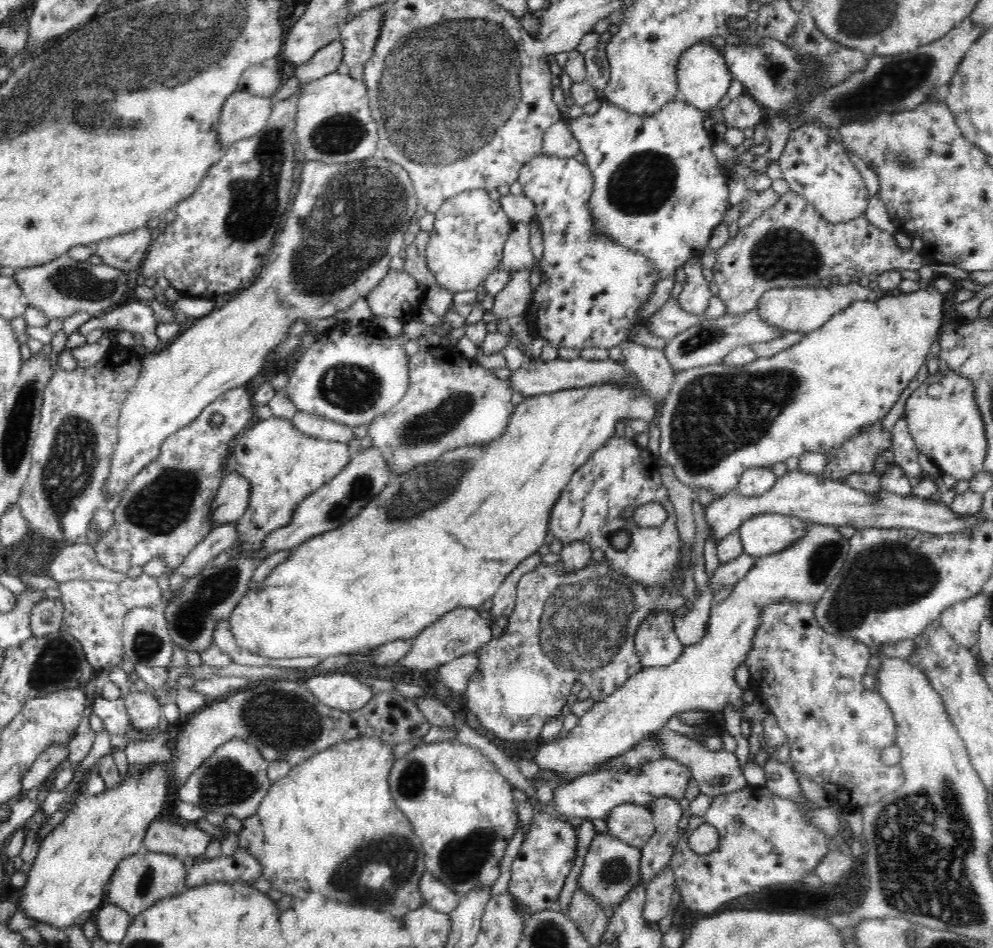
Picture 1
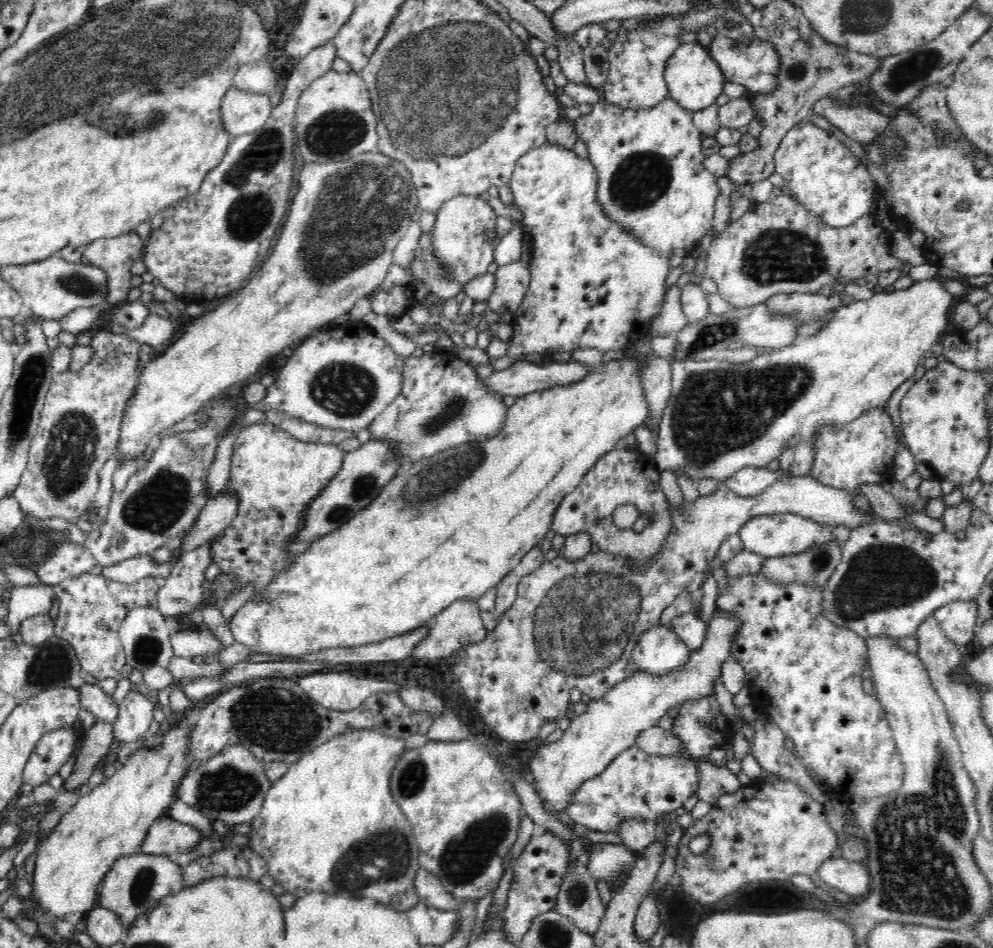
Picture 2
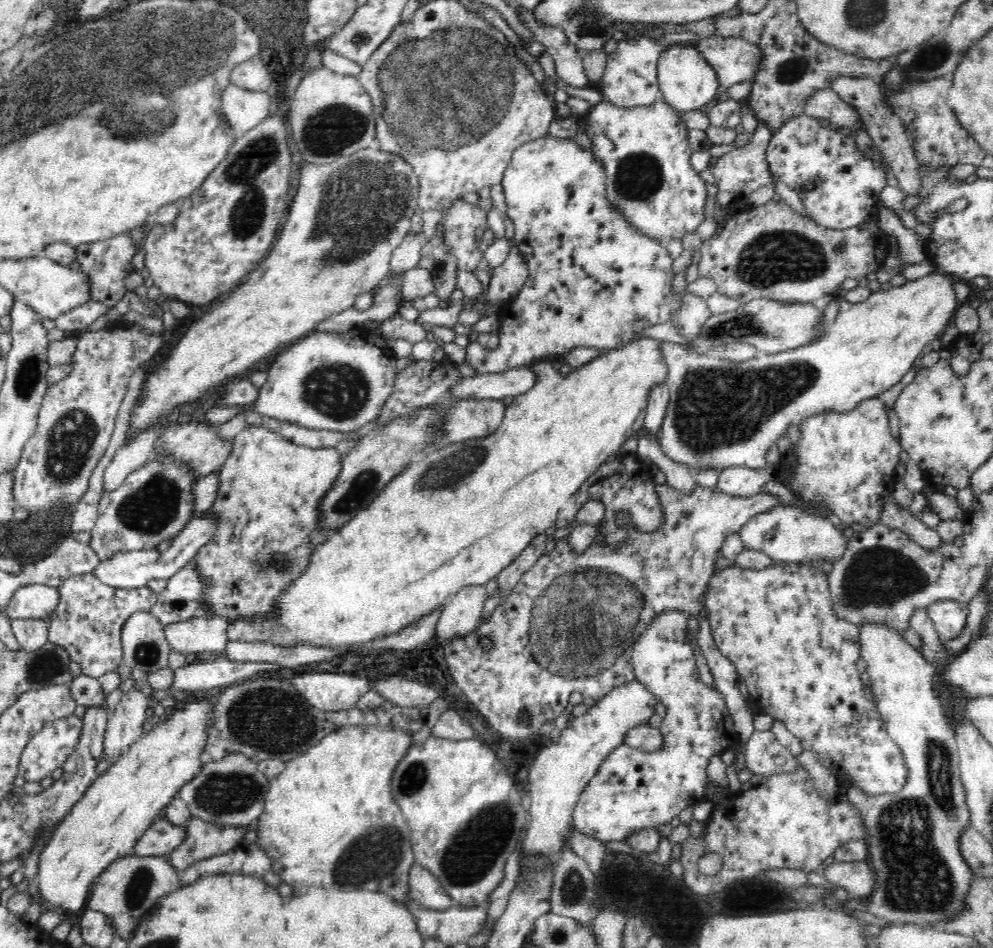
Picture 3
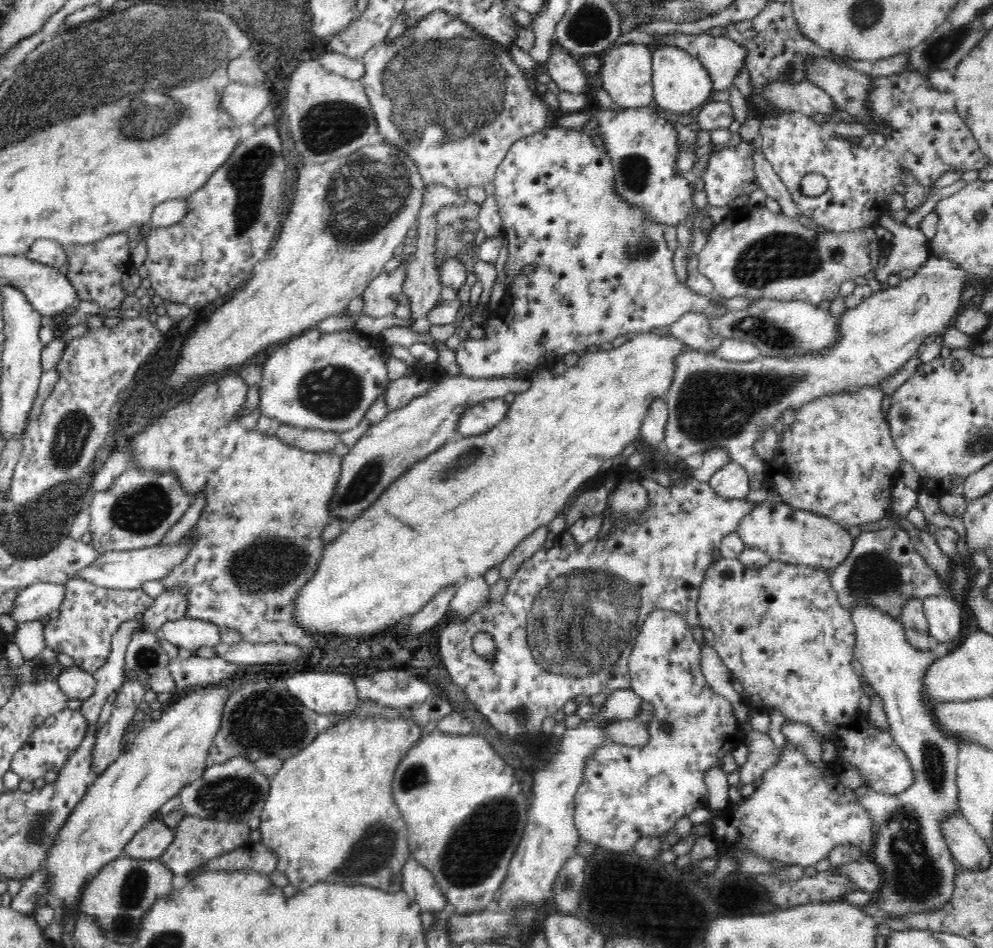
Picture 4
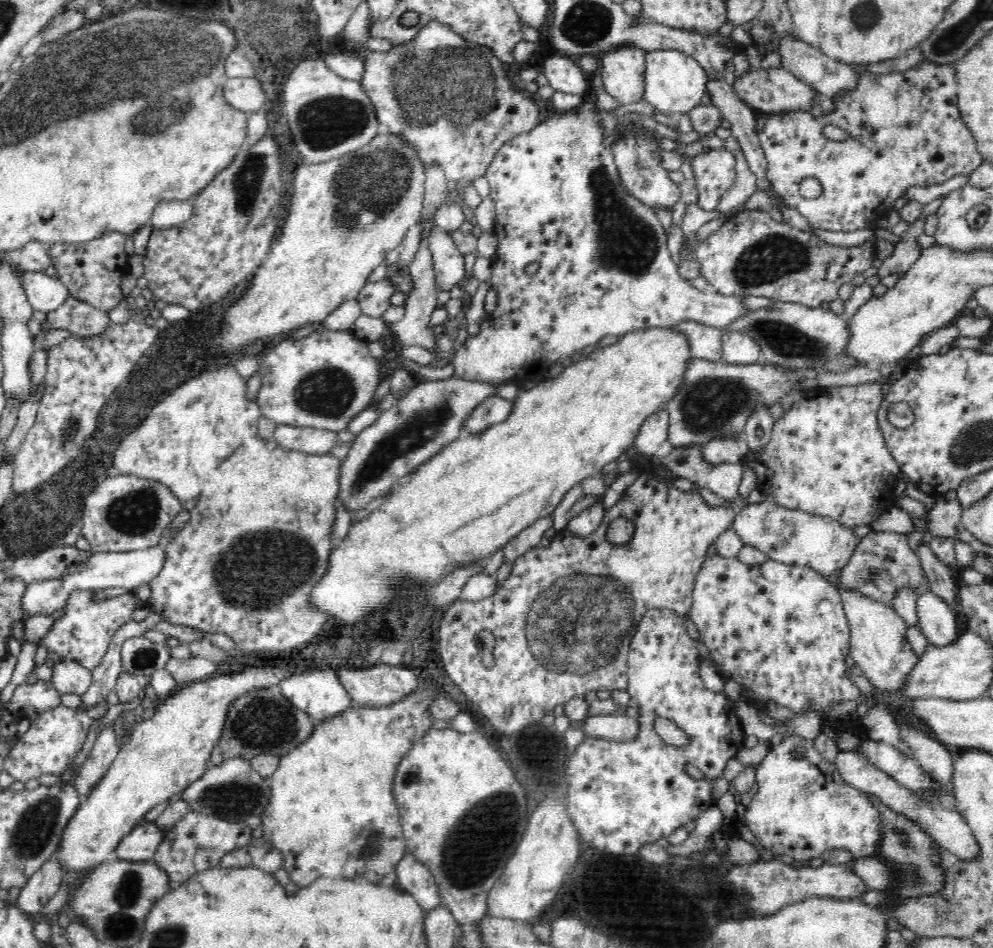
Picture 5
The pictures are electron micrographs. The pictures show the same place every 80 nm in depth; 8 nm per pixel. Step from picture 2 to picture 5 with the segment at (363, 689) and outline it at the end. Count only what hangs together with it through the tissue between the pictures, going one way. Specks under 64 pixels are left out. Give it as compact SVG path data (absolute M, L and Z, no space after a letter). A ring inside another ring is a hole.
M334 668L290 676L289 679L281 680L279 686L283 698L291 706L310 715L316 722L350 708L353 703Z

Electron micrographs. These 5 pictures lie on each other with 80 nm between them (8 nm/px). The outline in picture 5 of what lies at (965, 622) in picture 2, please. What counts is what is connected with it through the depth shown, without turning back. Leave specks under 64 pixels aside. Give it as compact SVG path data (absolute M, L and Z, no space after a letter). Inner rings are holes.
M922 592L916 602L918 628L929 644L946 646L957 640L958 620L954 609L936 594Z

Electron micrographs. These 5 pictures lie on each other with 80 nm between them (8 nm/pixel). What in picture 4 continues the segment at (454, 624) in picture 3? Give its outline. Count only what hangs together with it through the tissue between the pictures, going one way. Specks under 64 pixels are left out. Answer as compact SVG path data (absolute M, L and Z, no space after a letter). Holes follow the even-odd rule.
M483 577L466 578L458 585L454 598L449 602L447 612L457 613L457 616L470 616L490 596L490 586Z

